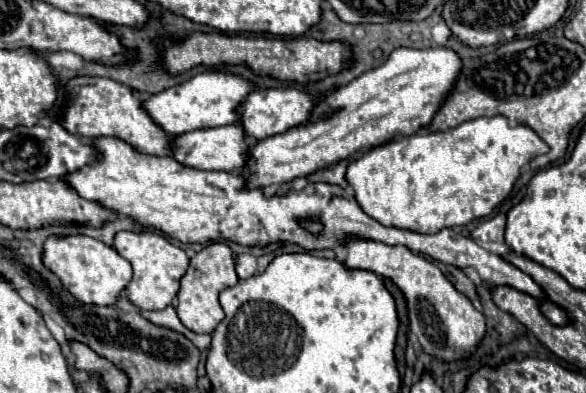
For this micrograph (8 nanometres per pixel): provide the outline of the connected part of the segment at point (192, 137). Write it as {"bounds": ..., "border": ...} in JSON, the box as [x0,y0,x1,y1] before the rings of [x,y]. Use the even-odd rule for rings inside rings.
{"bounds":[172,126,248,172],"border":[[[224,126],[224,128],[204,128],[196,132],[184,132],[176,136],[176,152],[172,152],[174,160],[180,160],[180,164],[188,164],[190,168],[198,170],[222,170],[222,172],[234,172],[244,166],[248,140],[244,138],[244,132],[240,126]]]}

